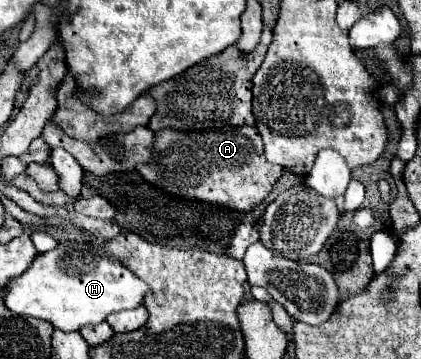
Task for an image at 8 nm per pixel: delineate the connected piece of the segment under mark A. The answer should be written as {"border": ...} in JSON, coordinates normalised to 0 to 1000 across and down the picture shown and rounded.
{"border":[[[589,348],[487,359],[477,370],[423,370],[394,359],[371,370],[366,409],[371,421],[356,454],[323,465],[352,510],[428,549],[475,554],[561,588],[603,582],[646,532],[670,482],[665,460],[632,448],[622,382],[608,354]]]}

